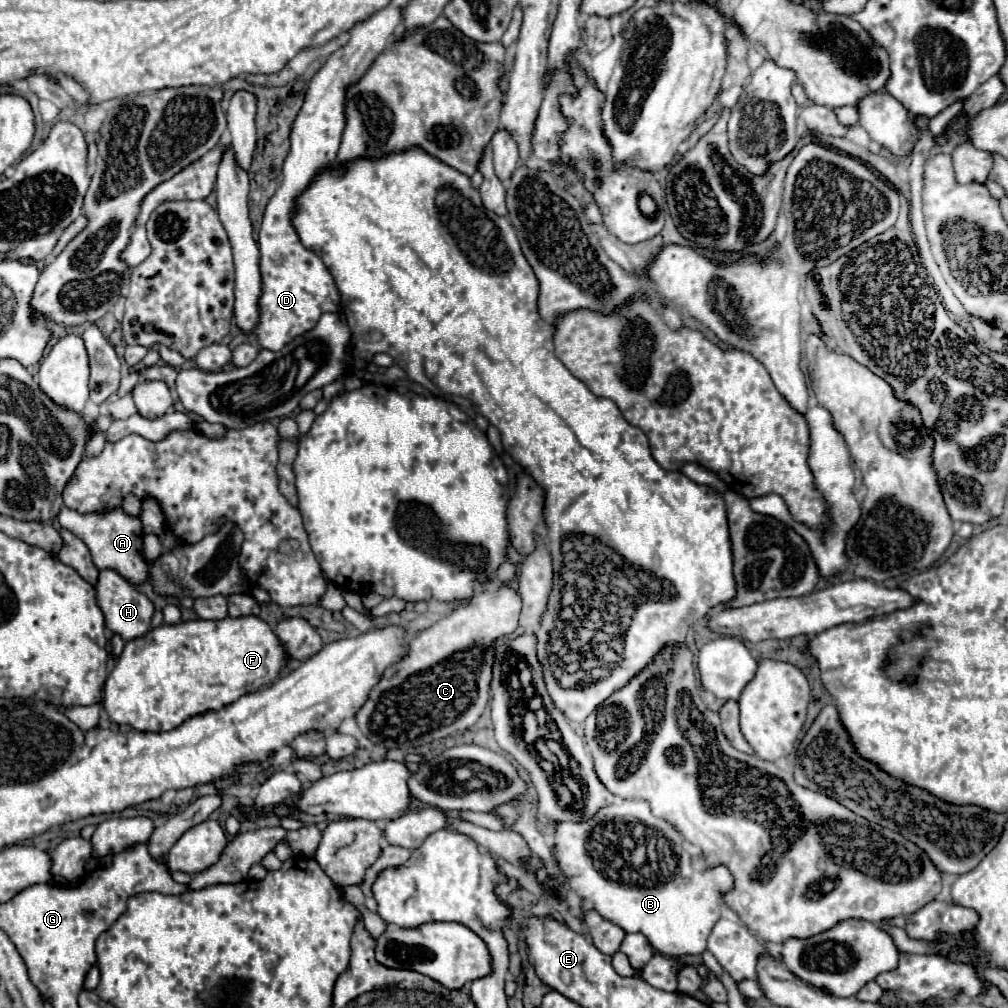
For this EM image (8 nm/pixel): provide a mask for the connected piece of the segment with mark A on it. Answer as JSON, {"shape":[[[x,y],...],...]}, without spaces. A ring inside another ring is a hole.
{"shape":[[[63,506],[57,520],[63,528],[73,532],[77,538],[81,538],[87,544],[87,548],[93,556],[93,562],[99,570],[113,568],[133,586],[139,586],[149,580],[147,562],[143,558],[143,524],[141,524],[139,516],[129,516],[121,506],[105,508],[105,510],[89,512],[89,514],[81,514],[81,512],[75,512],[75,510]]]}

